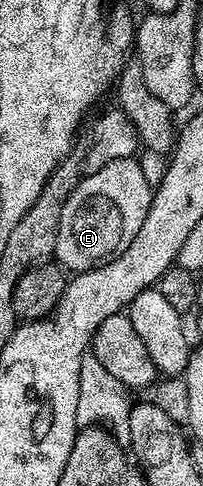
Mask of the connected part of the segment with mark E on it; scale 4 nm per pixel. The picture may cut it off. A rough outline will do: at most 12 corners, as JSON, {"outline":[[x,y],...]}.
{"outline":[[135,156],[81,176],[55,260],[85,273],[126,251],[154,187]]}

